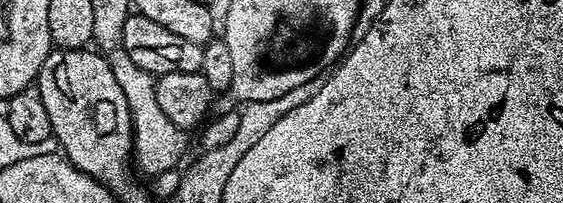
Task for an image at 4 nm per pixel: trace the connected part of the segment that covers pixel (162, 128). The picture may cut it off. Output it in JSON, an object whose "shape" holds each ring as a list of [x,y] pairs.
{"shape":[[[123,47],[113,49],[107,58],[109,67],[113,69],[113,73],[118,84],[122,87],[122,92],[126,95],[126,102],[130,111],[130,119],[132,120],[132,151],[134,154],[134,163],[146,173],[149,178],[155,178],[164,171],[170,171],[180,165],[179,161],[183,159],[184,152],[188,149],[189,134],[182,127],[178,127],[178,123],[172,122],[162,107],[158,107],[158,95],[156,94],[156,77],[139,69],[134,63],[134,59],[130,59],[130,55],[126,55]]]}

